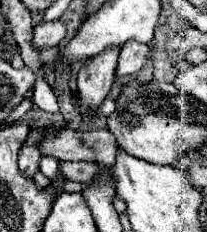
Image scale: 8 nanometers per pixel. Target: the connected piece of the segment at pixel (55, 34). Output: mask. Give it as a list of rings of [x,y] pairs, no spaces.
[[[60,20],[42,22],[42,24],[34,26],[32,46],[38,50],[40,48],[52,48],[52,46],[58,46],[64,38],[66,38],[66,26]]]

